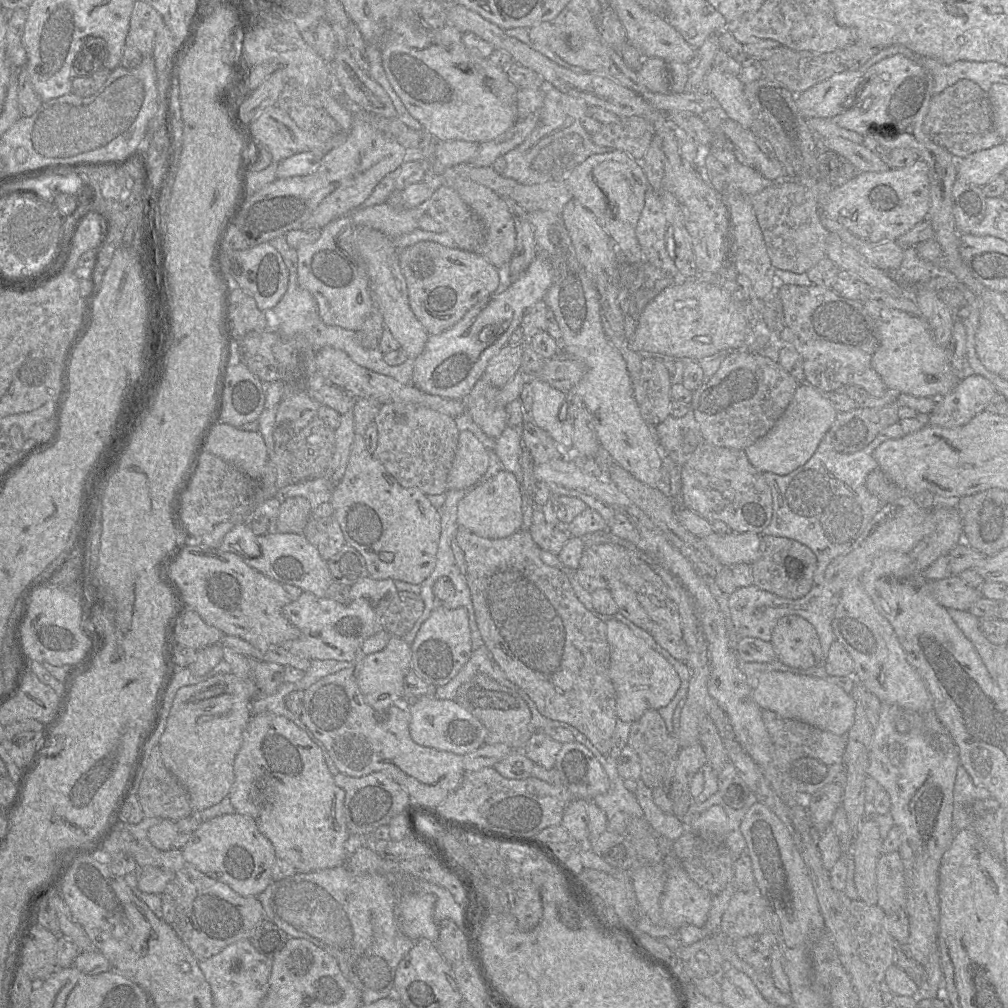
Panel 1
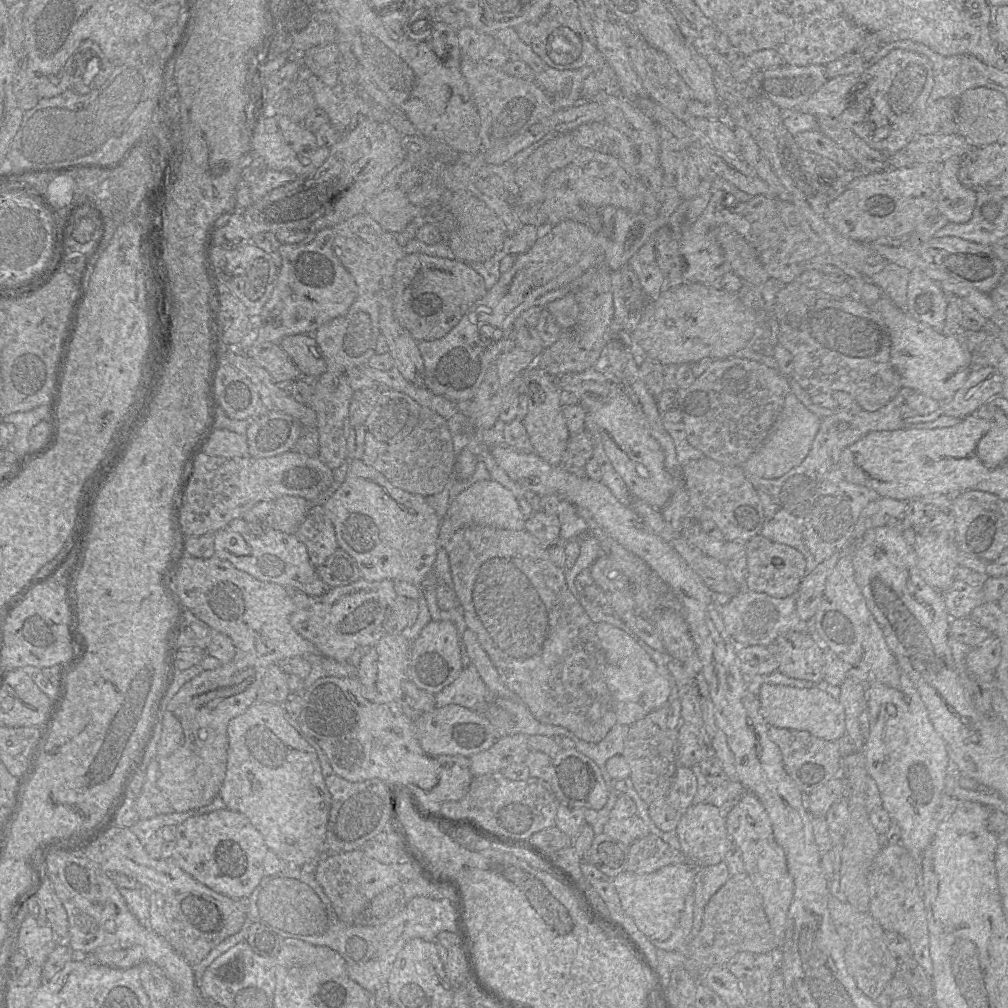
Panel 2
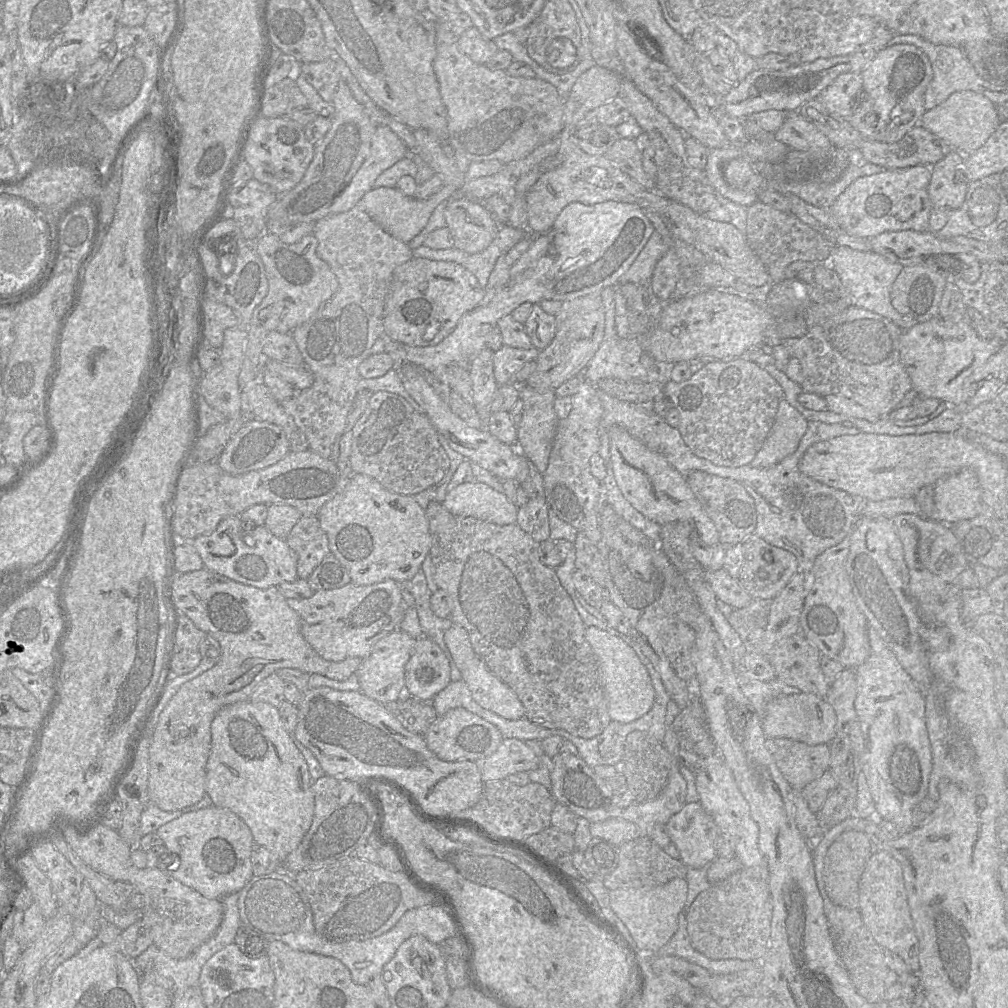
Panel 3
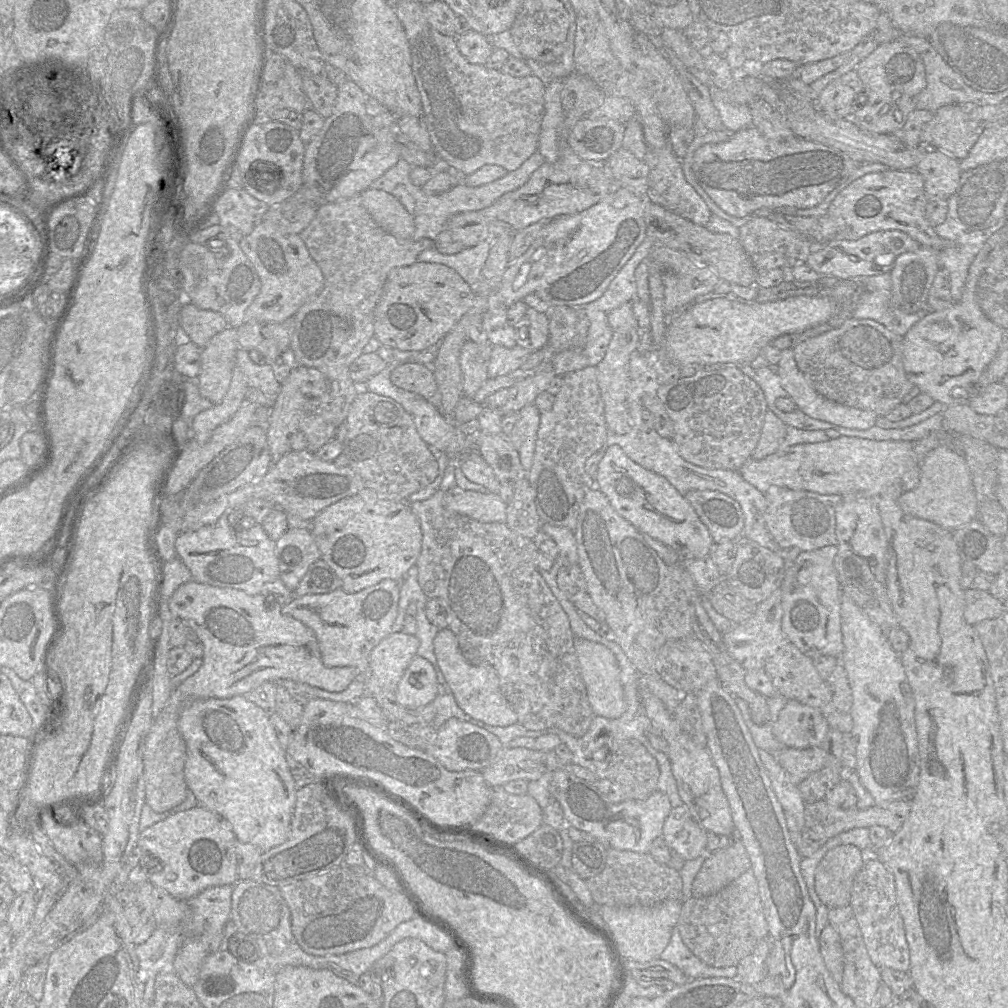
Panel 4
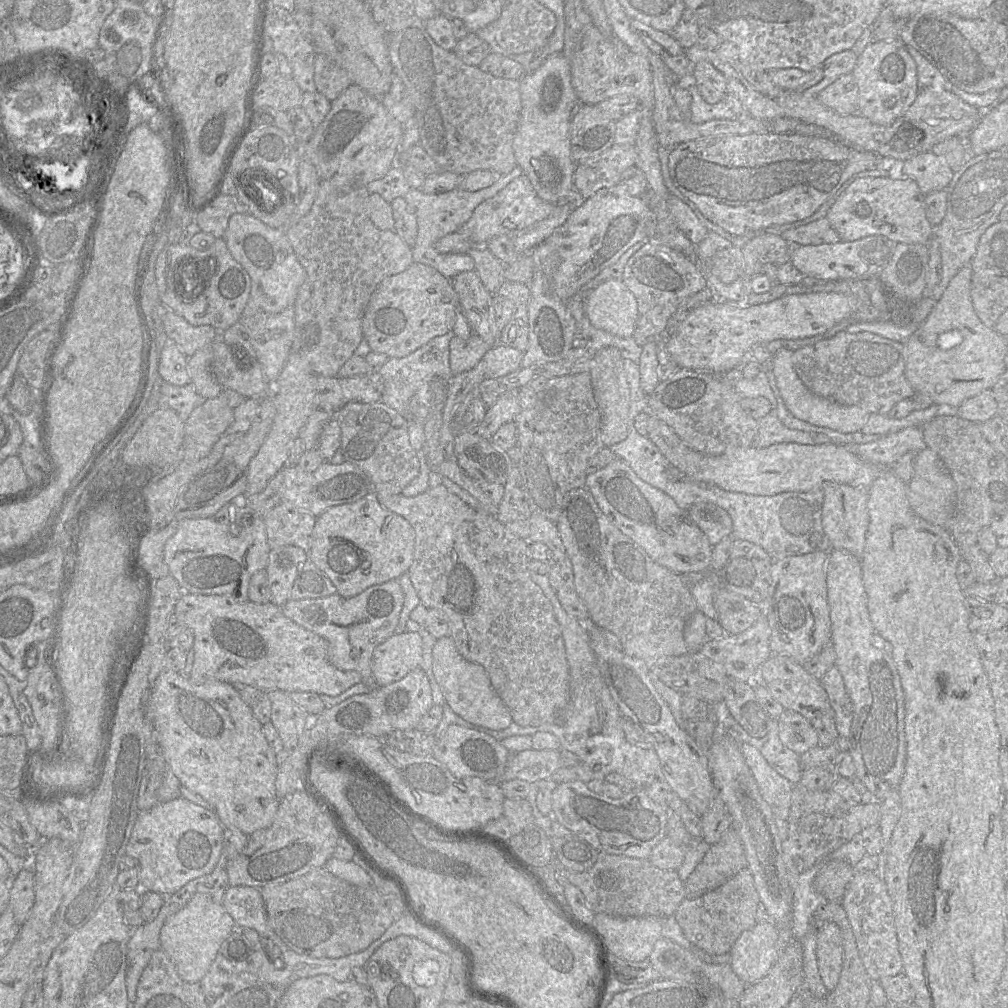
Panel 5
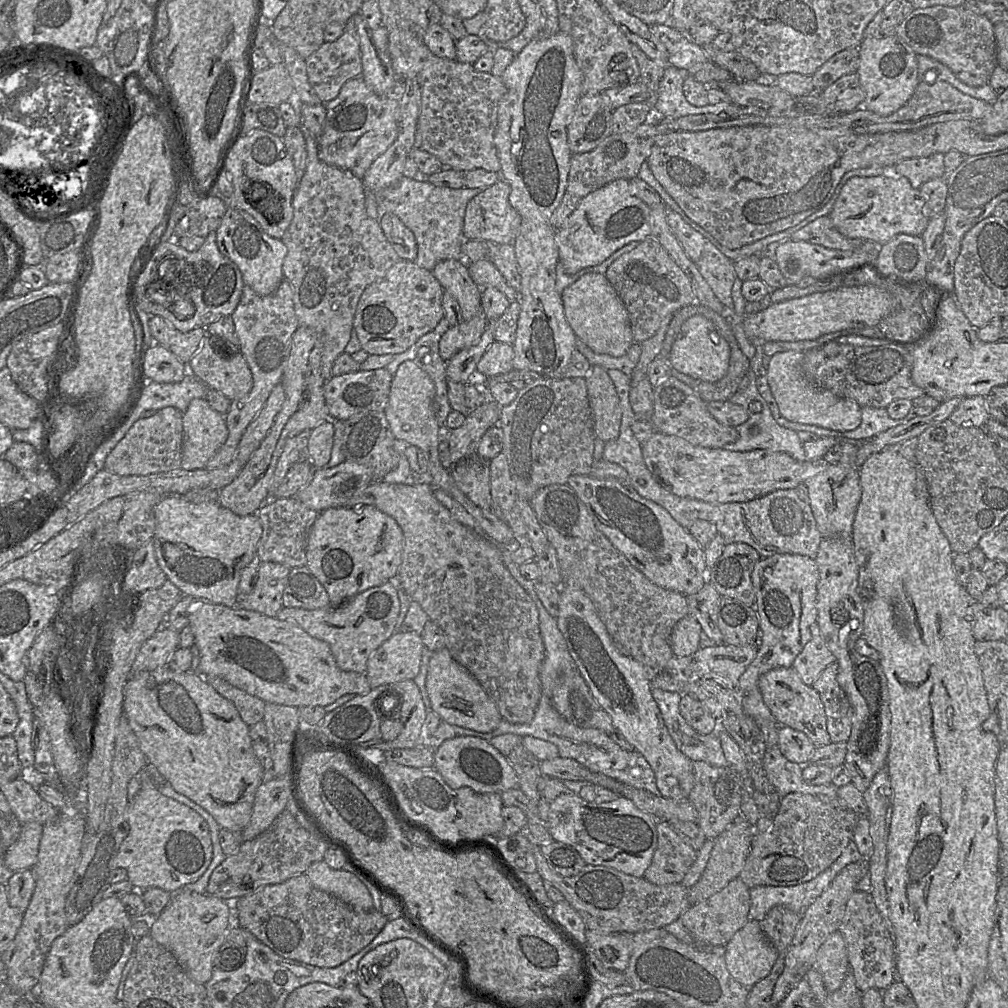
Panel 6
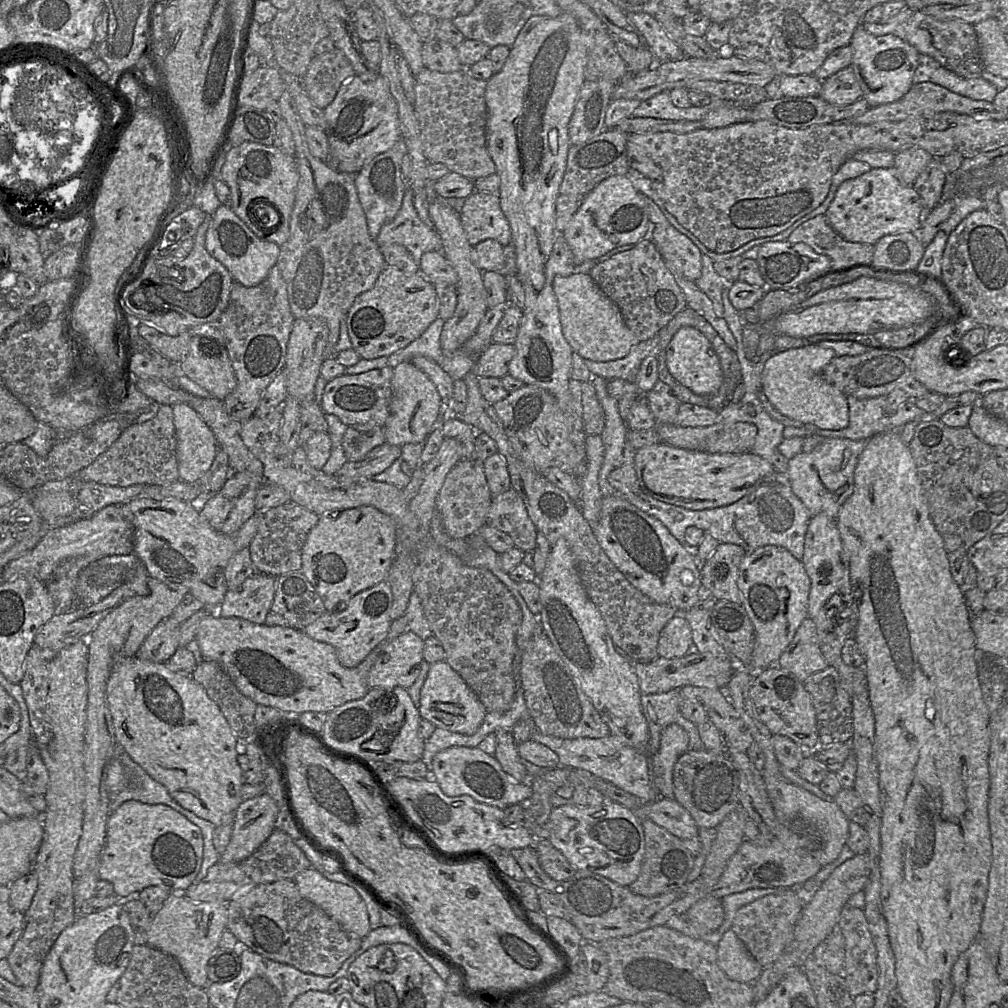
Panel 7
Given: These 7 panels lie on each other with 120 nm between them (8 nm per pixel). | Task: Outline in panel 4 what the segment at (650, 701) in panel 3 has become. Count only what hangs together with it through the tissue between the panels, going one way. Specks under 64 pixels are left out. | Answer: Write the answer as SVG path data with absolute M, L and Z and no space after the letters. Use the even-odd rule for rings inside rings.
M575 638L575 652L588 700L595 716L616 719L626 710L620 668L614 653L605 645L583 638Z

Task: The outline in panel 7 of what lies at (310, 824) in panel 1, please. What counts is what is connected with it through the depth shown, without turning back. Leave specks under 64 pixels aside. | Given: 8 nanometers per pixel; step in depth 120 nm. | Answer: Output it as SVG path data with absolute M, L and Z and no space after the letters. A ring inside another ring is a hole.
M137 656L127 657L116 662L111 670L106 685L106 702L113 722L116 744L120 745L129 757L153 780L163 785L173 800L184 809L191 811L199 818L209 821L214 826L221 825L221 820L225 815L234 814L242 802L242 772L237 762L237 737L232 732L219 707L208 697L205 689L199 683L194 681L191 676L170 671L164 663L151 662Z

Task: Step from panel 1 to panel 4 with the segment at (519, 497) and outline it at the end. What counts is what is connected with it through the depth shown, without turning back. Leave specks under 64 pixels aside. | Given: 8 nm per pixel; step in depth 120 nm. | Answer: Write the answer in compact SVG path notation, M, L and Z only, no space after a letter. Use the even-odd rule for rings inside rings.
M454 488L446 492L444 506L448 511L482 523L505 522L507 504L497 493L479 493Z

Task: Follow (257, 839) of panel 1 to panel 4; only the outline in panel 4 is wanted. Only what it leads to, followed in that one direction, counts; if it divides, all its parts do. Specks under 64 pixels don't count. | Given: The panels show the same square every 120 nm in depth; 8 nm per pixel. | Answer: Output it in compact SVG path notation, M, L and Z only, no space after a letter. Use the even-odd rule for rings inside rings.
M198 805L189 810L170 815L142 830L138 836L137 846L158 860L157 866L148 869L147 881L155 887L164 889L172 897L187 901L209 887L234 885L239 880L237 860L234 853L236 841L232 826L226 819Z

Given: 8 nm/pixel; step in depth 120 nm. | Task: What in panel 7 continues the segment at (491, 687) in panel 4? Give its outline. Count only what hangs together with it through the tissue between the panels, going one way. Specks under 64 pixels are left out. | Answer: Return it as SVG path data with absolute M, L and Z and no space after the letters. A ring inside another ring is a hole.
M445 660L430 665L421 688L418 711L422 719L435 727L466 735L479 729L487 713L477 695Z

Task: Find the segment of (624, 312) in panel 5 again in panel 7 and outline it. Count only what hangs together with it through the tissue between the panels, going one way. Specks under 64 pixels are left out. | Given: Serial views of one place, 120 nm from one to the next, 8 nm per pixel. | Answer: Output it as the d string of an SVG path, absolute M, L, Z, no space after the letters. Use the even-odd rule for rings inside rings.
M589 274L556 276L552 288L558 301L562 332L574 353L583 359L607 362L624 358L639 343L626 326L619 307L599 288Z

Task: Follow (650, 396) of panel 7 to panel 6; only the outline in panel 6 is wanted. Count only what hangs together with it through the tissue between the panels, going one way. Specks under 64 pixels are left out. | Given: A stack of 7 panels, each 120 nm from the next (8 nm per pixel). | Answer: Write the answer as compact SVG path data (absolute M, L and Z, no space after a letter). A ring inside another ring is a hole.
M669 375L653 389L653 414L651 423L666 435L680 437L695 446L723 448L738 439L736 427L719 423L708 411L707 403L684 382Z

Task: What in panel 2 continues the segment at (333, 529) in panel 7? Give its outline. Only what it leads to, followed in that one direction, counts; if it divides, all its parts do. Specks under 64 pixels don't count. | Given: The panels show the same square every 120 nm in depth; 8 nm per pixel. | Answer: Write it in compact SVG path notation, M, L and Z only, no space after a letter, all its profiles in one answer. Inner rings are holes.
M348 459L345 480L322 504L331 520L339 548L357 563L361 579L366 581L405 581L421 585L433 571L438 550L441 517L426 502L425 496L395 487L382 473L365 464L362 459Z

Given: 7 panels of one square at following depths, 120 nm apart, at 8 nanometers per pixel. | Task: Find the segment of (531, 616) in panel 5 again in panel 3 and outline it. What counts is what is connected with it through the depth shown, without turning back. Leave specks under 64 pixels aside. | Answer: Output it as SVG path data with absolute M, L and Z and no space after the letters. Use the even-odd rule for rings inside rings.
M431 501L425 508L425 514L429 522L432 540L429 556L433 564L433 579L437 587L446 591L452 599L452 610L449 618L453 624L463 627L468 632L473 650L484 661L488 669L516 693L523 704L524 717L544 728L563 729L574 736L584 739L591 739L600 735L612 720L599 684L597 660L585 636L587 626L577 612L571 596L561 585L555 569L545 566L540 561L540 542L534 540L517 524L497 525L473 517L454 515L438 501Z

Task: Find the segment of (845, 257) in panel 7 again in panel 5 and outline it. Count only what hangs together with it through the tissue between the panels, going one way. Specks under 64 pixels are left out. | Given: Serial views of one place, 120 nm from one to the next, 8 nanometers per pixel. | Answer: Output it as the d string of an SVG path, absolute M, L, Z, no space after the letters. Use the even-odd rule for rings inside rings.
M827 217L787 230L781 236L790 244L799 245L831 244L841 241L839 234L832 228Z

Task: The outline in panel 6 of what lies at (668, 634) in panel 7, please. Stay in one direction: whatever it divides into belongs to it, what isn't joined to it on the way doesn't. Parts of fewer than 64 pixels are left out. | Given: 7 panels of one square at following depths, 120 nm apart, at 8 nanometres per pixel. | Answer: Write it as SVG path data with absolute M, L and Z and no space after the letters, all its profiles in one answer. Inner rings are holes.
M688 614L677 622L671 632L671 648L674 656L685 657L700 648L702 628L696 618Z

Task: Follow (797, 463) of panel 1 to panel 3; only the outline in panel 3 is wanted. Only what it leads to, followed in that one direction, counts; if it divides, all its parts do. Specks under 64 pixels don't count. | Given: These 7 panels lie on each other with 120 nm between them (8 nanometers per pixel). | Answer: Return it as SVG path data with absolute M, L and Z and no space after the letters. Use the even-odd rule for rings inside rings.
M782 397L772 429L750 465L770 467L793 454L807 427L808 421Z

